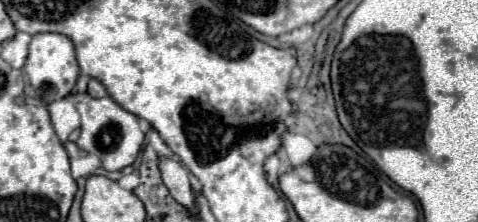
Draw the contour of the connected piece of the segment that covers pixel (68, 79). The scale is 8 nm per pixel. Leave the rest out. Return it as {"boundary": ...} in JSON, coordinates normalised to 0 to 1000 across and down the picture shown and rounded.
{"boundary":[[[73,153],[61,198],[61,252],[52,270],[48,324],[56,333],[61,378],[69,387],[69,405],[94,468],[107,468],[115,450],[144,432],[153,414],[161,342],[165,342],[153,189],[132,153]]]}

